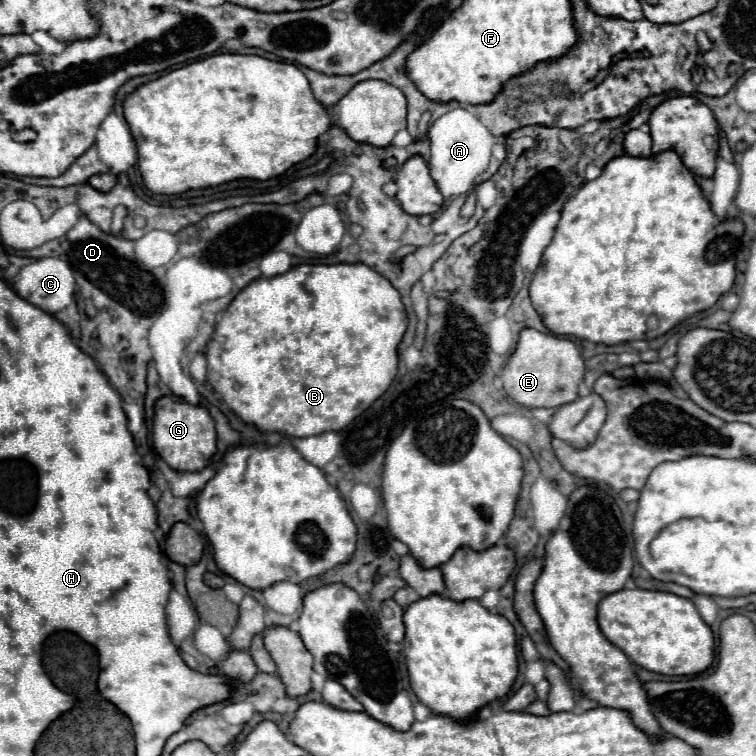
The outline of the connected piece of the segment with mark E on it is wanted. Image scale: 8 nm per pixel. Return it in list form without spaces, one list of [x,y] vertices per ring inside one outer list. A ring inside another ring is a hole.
[[[524,328],[520,332],[518,346],[508,358],[500,378],[504,382],[504,392],[516,404],[524,408],[558,408],[576,400],[582,376],[584,360],[572,340]]]

